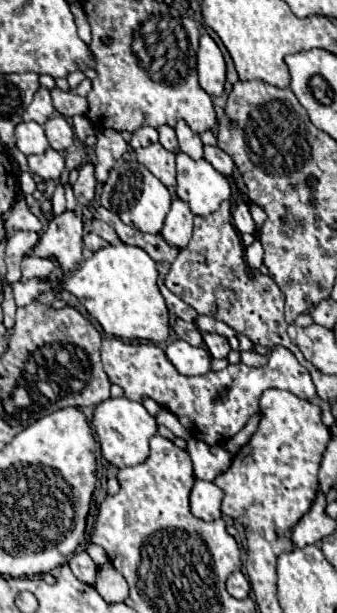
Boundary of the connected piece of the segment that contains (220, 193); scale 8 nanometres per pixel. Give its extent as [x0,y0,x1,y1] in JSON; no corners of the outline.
[176,153,230,215]

